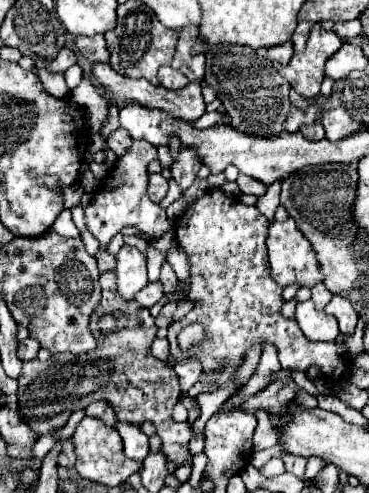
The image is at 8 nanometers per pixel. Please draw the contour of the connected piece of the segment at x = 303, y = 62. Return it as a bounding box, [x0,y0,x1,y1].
[274,24,342,98]

